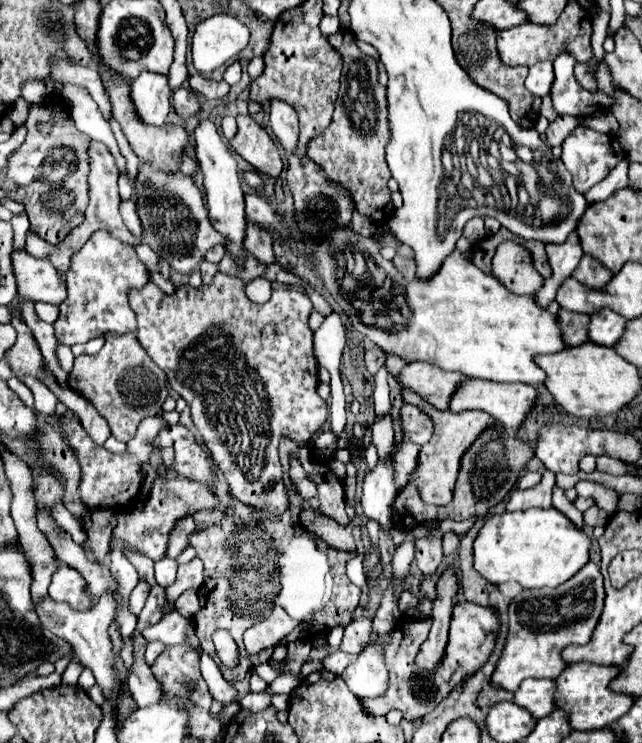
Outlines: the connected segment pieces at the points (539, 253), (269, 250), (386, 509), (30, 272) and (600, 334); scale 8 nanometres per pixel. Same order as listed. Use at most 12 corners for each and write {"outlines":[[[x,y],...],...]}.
{"outlines":[[[521,240],[531,252],[535,270],[543,278],[551,276],[545,246],[533,240]],[[247,224],[245,250],[263,264],[275,264],[273,238]],[[393,464],[365,474],[361,516],[393,528]],[[13,252],[19,294],[47,304],[67,298],[51,262]],[[603,308],[591,314],[589,340],[615,346],[625,318]]]}

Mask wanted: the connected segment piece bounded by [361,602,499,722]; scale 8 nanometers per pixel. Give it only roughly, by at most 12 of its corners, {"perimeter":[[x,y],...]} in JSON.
{"perimeter":[[471,602],[453,608],[435,672],[415,664],[431,630],[405,618],[387,636],[389,686],[365,712],[431,714],[487,662],[499,618]]}

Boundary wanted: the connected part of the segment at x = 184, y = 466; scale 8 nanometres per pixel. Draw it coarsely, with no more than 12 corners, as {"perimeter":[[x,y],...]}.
{"perimeter":[[181,424],[155,436],[153,448],[175,450],[179,476],[207,482],[213,478],[203,446]]}

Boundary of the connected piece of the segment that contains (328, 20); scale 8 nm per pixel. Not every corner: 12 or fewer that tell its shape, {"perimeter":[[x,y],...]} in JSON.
{"perimeter":[[325,16],[321,20],[321,32],[325,36],[339,30],[337,16]]}

